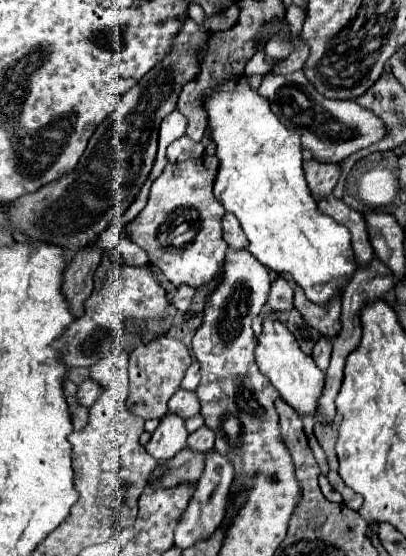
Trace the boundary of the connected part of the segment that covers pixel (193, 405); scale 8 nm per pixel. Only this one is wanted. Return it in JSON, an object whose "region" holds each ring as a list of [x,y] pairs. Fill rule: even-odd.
{"region":[[[179,389],[171,399],[169,399],[169,413],[173,415],[179,415],[181,419],[187,419],[187,417],[193,417],[193,415],[199,415],[199,399],[195,393],[189,393],[185,389]]]}

